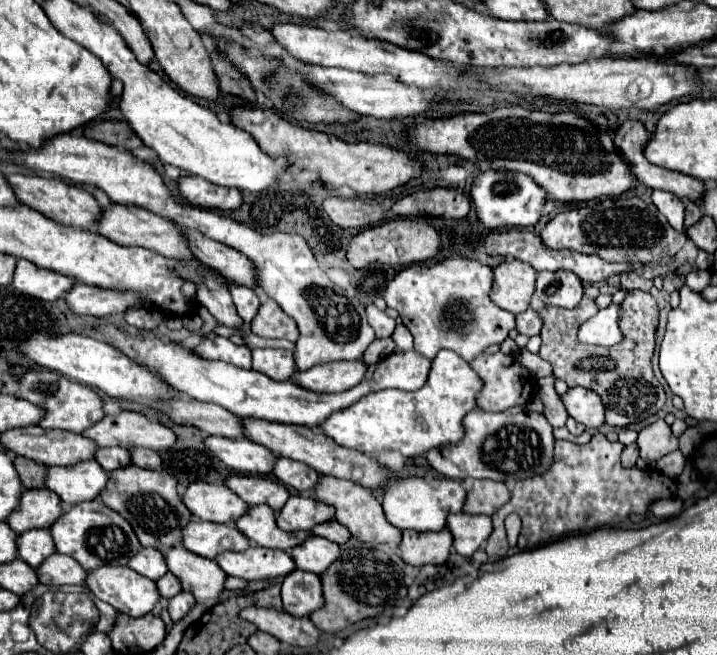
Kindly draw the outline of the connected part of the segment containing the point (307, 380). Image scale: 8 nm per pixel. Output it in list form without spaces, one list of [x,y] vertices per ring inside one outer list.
[[[328,362],[322,366],[312,366],[306,372],[296,372],[290,380],[312,392],[344,392],[354,388],[366,372],[366,364],[358,362]]]

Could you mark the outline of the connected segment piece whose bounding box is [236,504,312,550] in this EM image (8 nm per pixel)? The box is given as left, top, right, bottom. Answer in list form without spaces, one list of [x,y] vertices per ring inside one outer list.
[[[258,504],[248,508],[248,512],[238,518],[236,528],[254,544],[260,544],[264,548],[278,548],[288,550],[298,544],[302,544],[310,532],[284,532],[276,526],[274,510],[266,504]]]

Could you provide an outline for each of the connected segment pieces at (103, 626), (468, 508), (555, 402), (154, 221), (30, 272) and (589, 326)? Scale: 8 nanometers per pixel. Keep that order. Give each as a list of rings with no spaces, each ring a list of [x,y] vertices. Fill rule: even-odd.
[[[92,598],[92,602],[96,604],[96,608],[98,608],[98,612],[100,612],[96,630],[98,630],[98,632],[108,632],[108,630],[114,626],[114,620],[116,620],[116,614],[118,614],[118,612],[116,612],[110,604],[106,604],[106,602],[98,600],[98,598]]]
[[[474,480],[472,490],[466,496],[464,512],[466,514],[486,514],[492,516],[510,500],[510,490],[504,482],[494,480]]]
[[[554,376],[540,378],[536,384],[538,384],[538,398],[544,404],[544,416],[546,416],[546,420],[552,426],[564,426],[568,414],[566,414],[566,408],[562,404],[560,396],[554,390]]]
[[[110,204],[102,210],[98,222],[96,222],[98,234],[104,238],[120,244],[120,246],[142,246],[146,250],[154,250],[166,258],[192,258],[192,252],[188,244],[184,242],[182,232],[178,232],[178,226],[174,222],[160,218],[158,214],[152,214],[150,210],[142,210],[140,206],[126,206],[126,204]]]
[[[18,260],[12,282],[12,286],[18,292],[40,298],[44,302],[54,302],[64,298],[74,284],[76,284],[74,278],[66,278],[64,274],[54,274],[54,270],[42,270],[26,260]]]
[[[610,304],[608,308],[600,310],[588,322],[580,326],[578,338],[584,344],[598,344],[598,346],[614,346],[622,342],[620,332],[620,304]]]

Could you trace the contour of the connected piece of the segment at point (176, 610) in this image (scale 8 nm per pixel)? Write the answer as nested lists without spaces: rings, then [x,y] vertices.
[[[178,592],[174,598],[168,600],[168,614],[174,622],[178,622],[180,618],[186,616],[186,612],[196,604],[194,596],[190,596],[188,592]]]

